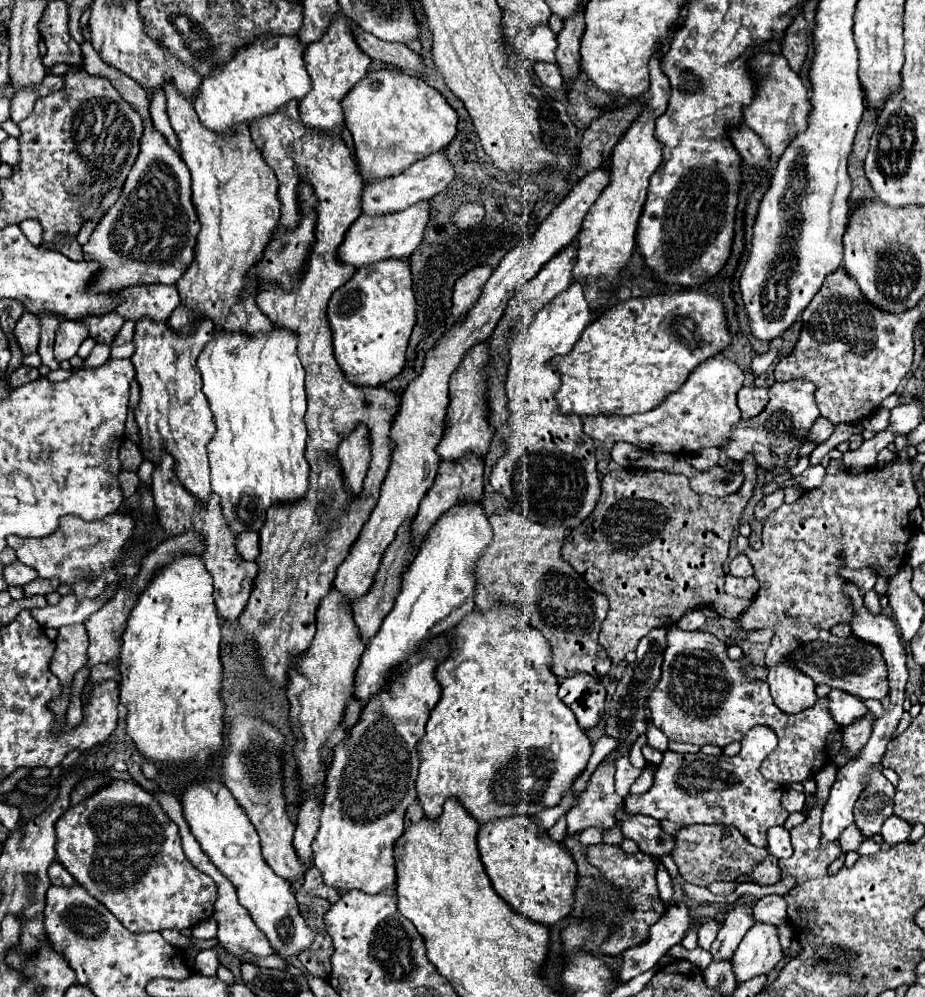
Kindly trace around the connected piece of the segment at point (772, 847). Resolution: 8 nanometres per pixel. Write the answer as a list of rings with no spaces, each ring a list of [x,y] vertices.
[[[775,826],[769,828],[769,854],[777,856],[777,858],[789,858],[793,854],[793,846],[791,846],[791,836],[789,830],[783,826]]]

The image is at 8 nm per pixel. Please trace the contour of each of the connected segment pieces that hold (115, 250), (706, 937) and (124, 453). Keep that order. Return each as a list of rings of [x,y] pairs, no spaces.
[[[85,40],[81,50],[85,56],[87,72],[101,74],[101,76],[109,78],[109,82],[115,86],[115,90],[121,94],[121,98],[127,100],[143,118],[141,150],[139,150],[139,156],[133,164],[129,176],[127,176],[123,192],[117,198],[117,202],[107,210],[107,214],[101,218],[101,222],[93,230],[89,242],[83,246],[83,258],[99,262],[99,270],[97,270],[95,278],[91,280],[89,290],[105,294],[109,290],[121,290],[121,288],[135,286],[135,284],[155,284],[157,280],[161,284],[175,284],[193,260],[193,248],[197,242],[195,238],[201,228],[201,224],[195,216],[195,208],[191,206],[191,176],[187,172],[187,166],[183,164],[179,152],[173,150],[169,146],[167,138],[153,126],[153,120],[149,114],[149,100],[147,100],[147,94],[143,92],[143,88],[139,88],[139,84],[135,84],[135,80],[127,80],[127,76],[123,76],[121,72],[115,72],[115,68],[107,68],[107,64],[103,64],[103,60],[99,60],[99,54],[91,48],[89,40]]]
[[[709,918],[709,920],[701,926],[701,932],[699,932],[699,946],[701,946],[703,950],[709,950],[709,948],[711,948],[711,944],[713,944],[713,940],[717,938],[721,926],[723,926],[723,922],[717,920],[717,918]]]
[[[125,438],[123,446],[121,446],[121,452],[119,452],[119,456],[121,456],[123,470],[137,472],[137,468],[139,468],[139,466],[141,466],[141,462],[143,462],[143,456],[141,456],[141,450],[139,450],[139,446],[137,446],[133,440],[129,440],[129,438]]]

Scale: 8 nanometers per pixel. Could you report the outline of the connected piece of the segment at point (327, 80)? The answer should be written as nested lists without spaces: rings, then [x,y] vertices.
[[[337,18],[327,34],[317,40],[315,44],[309,44],[305,50],[305,68],[313,80],[313,88],[299,102],[301,120],[305,126],[311,126],[319,130],[321,134],[327,134],[331,138],[339,138],[343,134],[345,116],[343,116],[343,98],[347,92],[367,74],[367,68],[371,64],[371,58],[355,44],[349,24],[343,18]]]

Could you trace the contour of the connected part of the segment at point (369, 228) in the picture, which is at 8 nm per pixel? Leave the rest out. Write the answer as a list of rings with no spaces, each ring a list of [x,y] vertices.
[[[423,200],[401,212],[383,214],[383,216],[369,216],[369,214],[359,216],[355,224],[349,228],[339,248],[339,256],[343,256],[343,260],[347,260],[347,264],[353,264],[355,268],[369,266],[385,258],[407,258],[423,240],[423,232],[431,216],[429,210],[431,210],[431,202]]]

